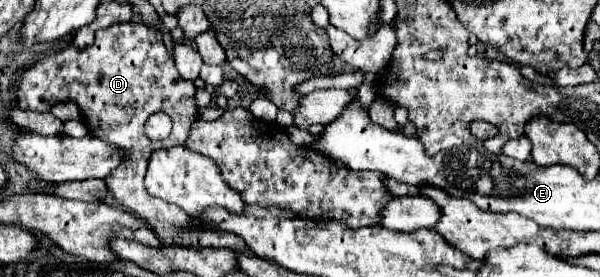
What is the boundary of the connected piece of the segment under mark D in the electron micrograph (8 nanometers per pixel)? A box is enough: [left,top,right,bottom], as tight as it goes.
[16,22,248,252]

